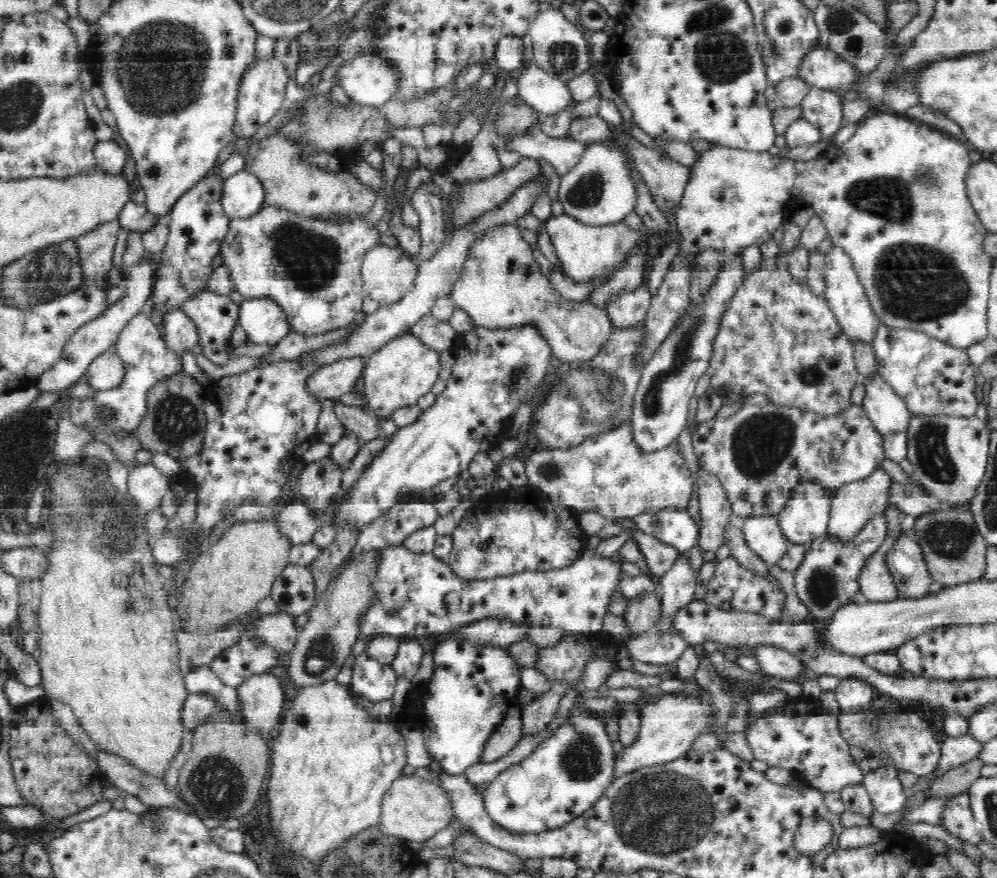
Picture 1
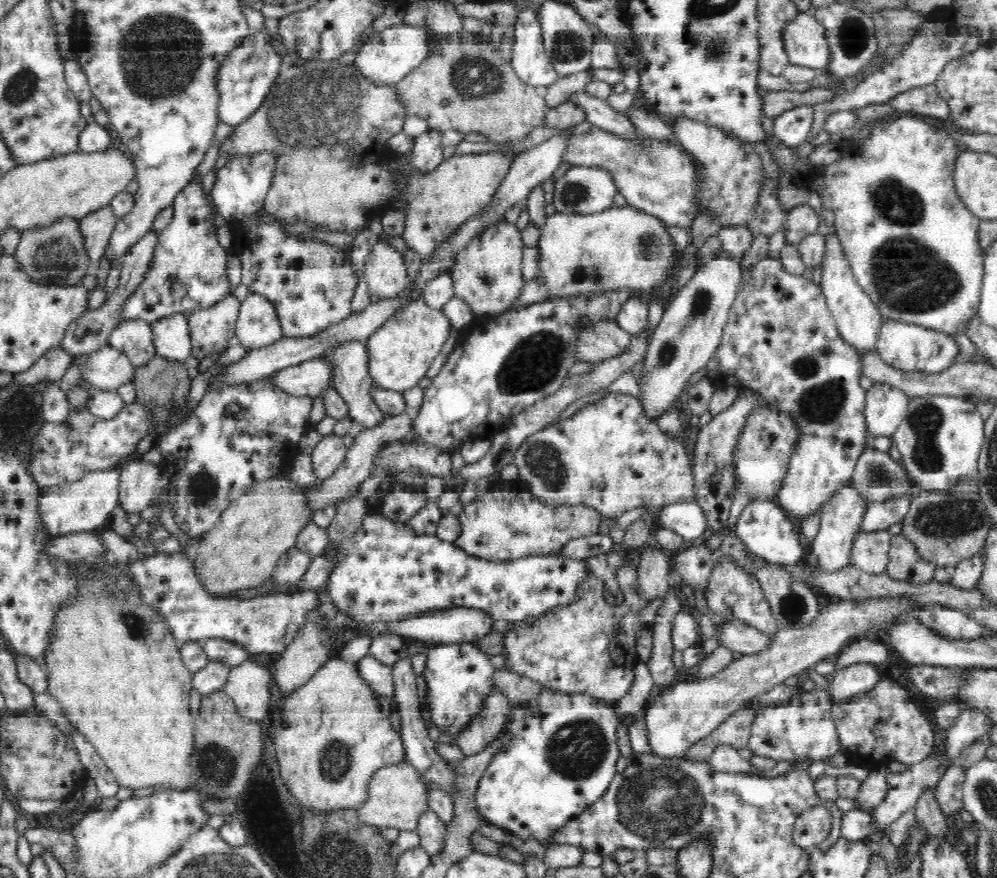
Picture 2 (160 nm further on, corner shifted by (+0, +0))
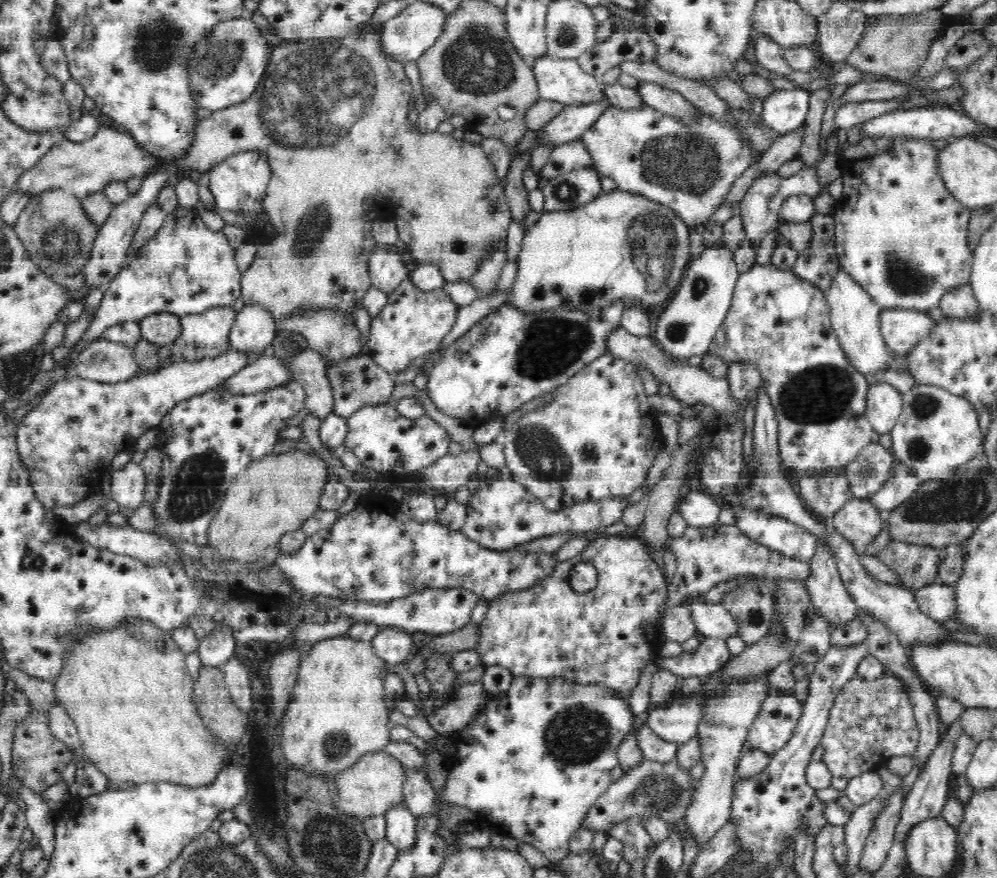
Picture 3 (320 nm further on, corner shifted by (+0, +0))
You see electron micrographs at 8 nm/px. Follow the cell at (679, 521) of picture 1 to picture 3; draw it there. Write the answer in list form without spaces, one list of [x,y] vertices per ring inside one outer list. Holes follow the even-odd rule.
[[[696,486],[690,490],[677,505],[678,511],[684,515],[686,523],[692,527],[707,527],[718,523],[722,503],[714,499],[714,495],[704,493]]]

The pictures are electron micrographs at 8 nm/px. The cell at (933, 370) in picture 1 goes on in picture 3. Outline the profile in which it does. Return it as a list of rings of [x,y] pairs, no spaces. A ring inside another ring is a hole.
[[[904,310],[880,312],[880,333],[894,357],[908,357],[936,329],[927,313]]]

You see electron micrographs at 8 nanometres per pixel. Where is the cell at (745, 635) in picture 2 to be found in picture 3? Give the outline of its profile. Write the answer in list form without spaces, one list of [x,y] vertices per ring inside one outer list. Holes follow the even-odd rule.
[[[705,595],[694,597],[690,604],[691,617],[695,627],[704,637],[724,640],[730,636],[740,636],[739,623],[732,618],[722,603],[710,604],[704,601]]]

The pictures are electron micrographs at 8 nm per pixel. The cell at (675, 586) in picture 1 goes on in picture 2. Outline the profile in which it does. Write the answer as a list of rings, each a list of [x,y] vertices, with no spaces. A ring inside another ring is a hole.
[[[670,588],[664,594],[664,604],[658,610],[652,626],[653,651],[647,662],[657,690],[668,687],[676,676],[676,666],[672,661],[672,652],[675,648],[671,639],[671,624],[675,614],[682,611],[681,608],[680,599],[674,593],[674,589]]]

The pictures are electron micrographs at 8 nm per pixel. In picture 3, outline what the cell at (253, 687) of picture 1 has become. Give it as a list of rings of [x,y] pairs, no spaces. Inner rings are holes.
[[[232,657],[222,666],[222,669],[225,686],[233,704],[246,713],[250,712],[252,708],[251,678],[246,666]]]

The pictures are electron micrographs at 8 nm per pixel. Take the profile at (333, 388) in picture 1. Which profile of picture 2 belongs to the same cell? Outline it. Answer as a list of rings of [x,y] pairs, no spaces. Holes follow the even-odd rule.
[[[306,360],[294,366],[287,366],[269,375],[276,385],[288,394],[297,397],[318,397],[326,387],[332,387],[332,365],[328,361]]]

